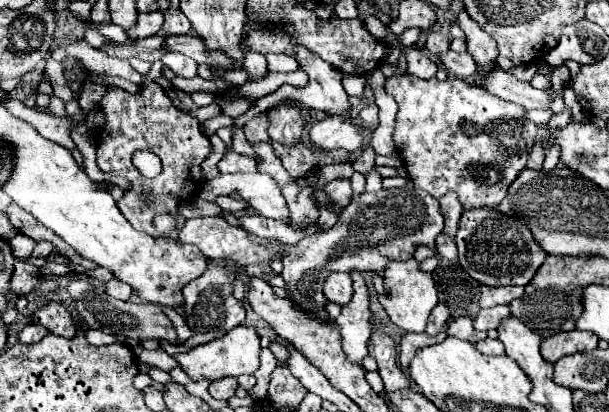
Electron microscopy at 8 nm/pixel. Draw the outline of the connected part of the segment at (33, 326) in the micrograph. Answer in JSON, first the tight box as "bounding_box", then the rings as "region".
{"bounding_box":[19,323,49,345],"region":[[[29,323],[21,329],[19,333],[19,341],[25,343],[25,345],[31,345],[31,343],[39,343],[45,335],[49,333],[49,329],[45,329],[43,325],[37,325],[37,323]]]}

